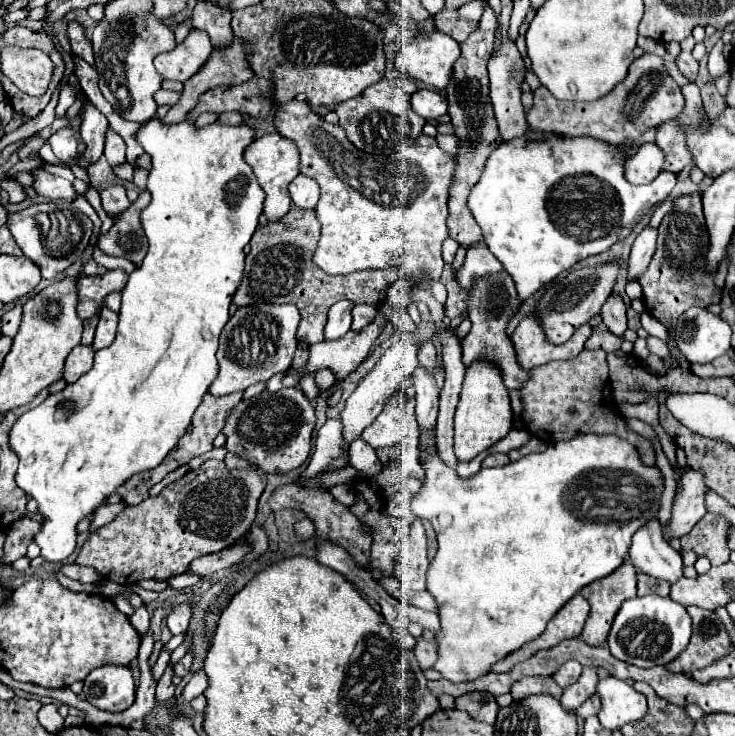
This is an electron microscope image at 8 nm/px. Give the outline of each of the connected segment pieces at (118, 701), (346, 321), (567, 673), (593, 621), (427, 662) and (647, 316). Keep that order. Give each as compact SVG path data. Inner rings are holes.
M104 664L84 678L82 696L86 696L92 706L106 712L124 712L132 706L134 692L136 686L128 666Z
M340 300L330 308L328 324L326 324L326 330L324 330L324 336L328 340L338 340L340 336L344 336L350 330L352 308L354 308L354 302L350 302L350 300Z
M568 662L568 664L562 664L552 678L554 678L554 682L556 682L560 688L568 688L570 684L574 684L574 682L578 680L580 672L582 672L582 666L580 666L580 664Z
M626 560L616 572L612 572L612 576L604 576L604 580L584 586L580 594L590 604L590 616L580 636L590 646L602 646L620 604L636 596L636 570L630 560Z
M422 636L416 638L414 654L416 654L416 660L418 660L422 670L430 668L436 662L436 642L434 640L424 640Z
M648 311L640 315L641 325L647 331L650 336L655 335L656 337L664 340L668 344L668 331L666 327L660 323L652 314Z

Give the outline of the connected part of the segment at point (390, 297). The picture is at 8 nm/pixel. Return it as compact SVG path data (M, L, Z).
M396 280L388 290L386 290L386 300L382 302L382 306L378 310L384 312L384 318L388 318L388 322L404 332L414 332L416 324L412 322L412 318L406 312L406 306L410 302L410 290L414 285L414 281L406 282L406 280Z

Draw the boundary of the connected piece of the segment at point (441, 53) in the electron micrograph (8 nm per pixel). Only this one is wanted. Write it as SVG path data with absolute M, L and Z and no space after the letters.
M434 30L434 32L418 32L408 44L404 44L398 50L394 64L399 72L408 74L410 78L420 80L428 86L434 86L438 90L444 90L448 86L448 80L452 74L452 64L456 62L458 56L460 56L458 42L452 36L448 36L440 30Z

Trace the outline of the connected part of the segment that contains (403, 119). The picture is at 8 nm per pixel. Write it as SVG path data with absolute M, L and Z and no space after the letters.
M408 76L394 80L380 80L366 88L360 96L350 98L336 106L336 114L340 118L340 126L346 130L348 140L362 152L370 154L392 154L400 152L404 146L412 144L426 124L422 116L418 116L410 106L410 96L416 92L414 80Z

